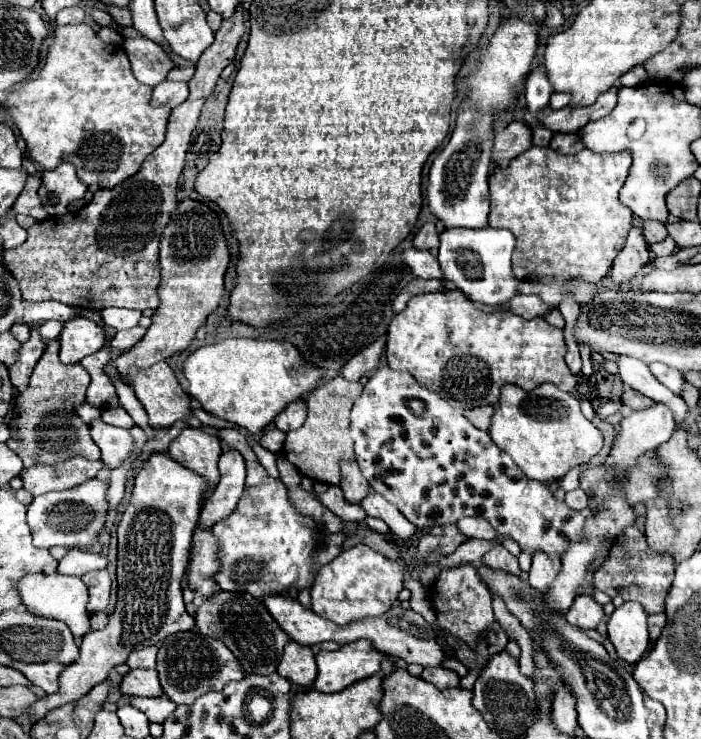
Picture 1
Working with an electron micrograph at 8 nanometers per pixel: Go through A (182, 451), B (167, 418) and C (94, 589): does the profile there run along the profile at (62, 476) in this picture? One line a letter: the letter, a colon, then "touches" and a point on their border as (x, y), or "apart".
A: apart
B: apart
C: apart

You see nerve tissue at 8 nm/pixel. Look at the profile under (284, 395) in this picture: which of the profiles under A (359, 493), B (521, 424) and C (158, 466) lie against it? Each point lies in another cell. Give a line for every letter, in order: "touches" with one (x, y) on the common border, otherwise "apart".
A: apart
B: apart
C: apart

